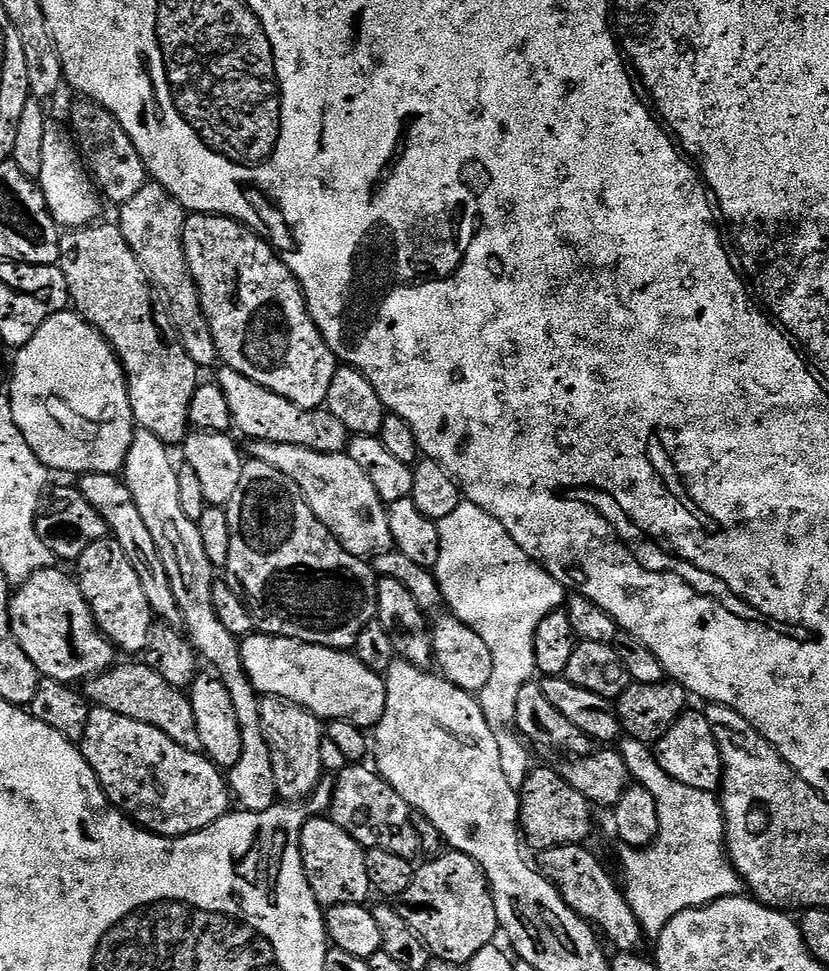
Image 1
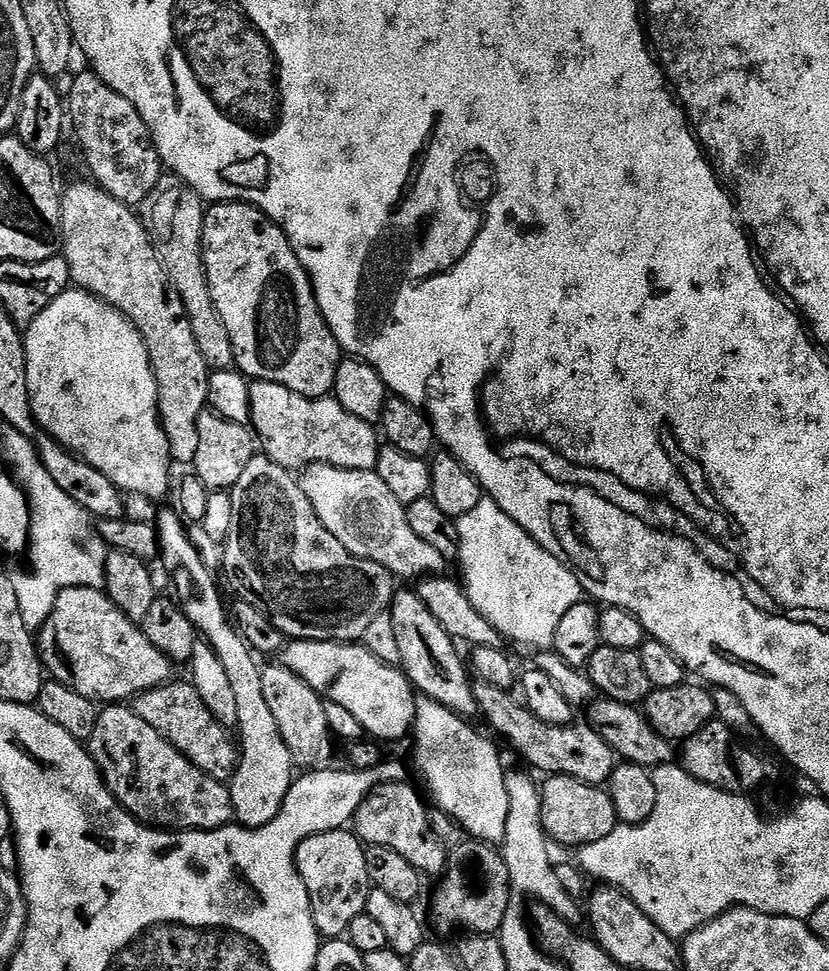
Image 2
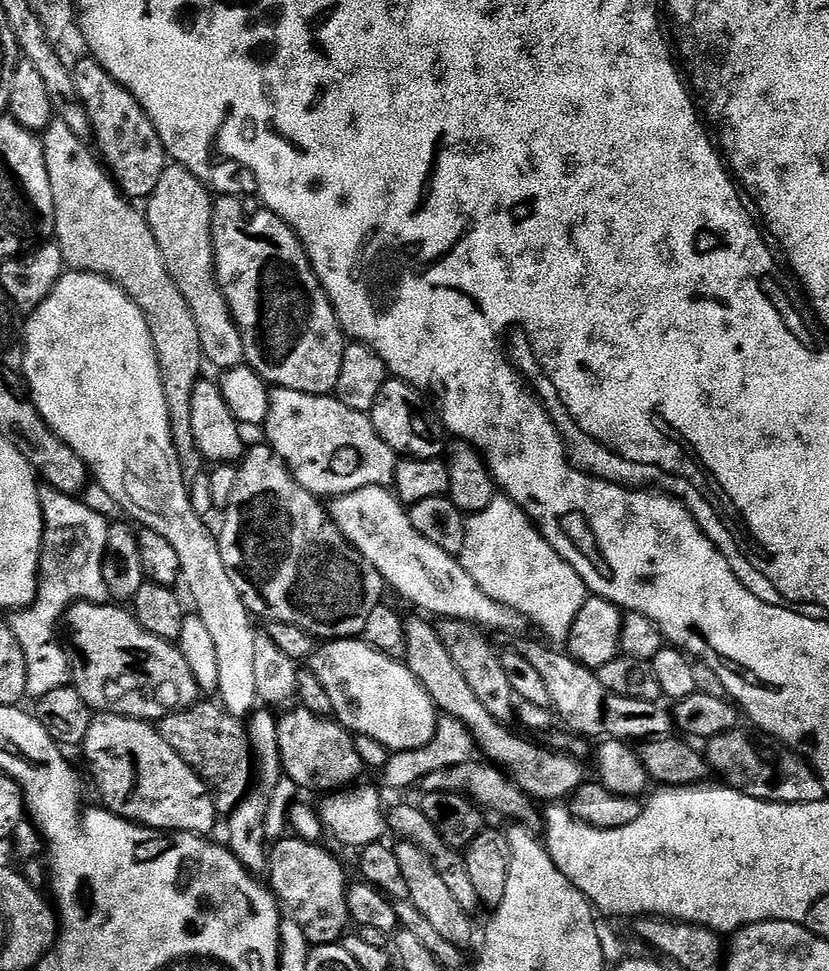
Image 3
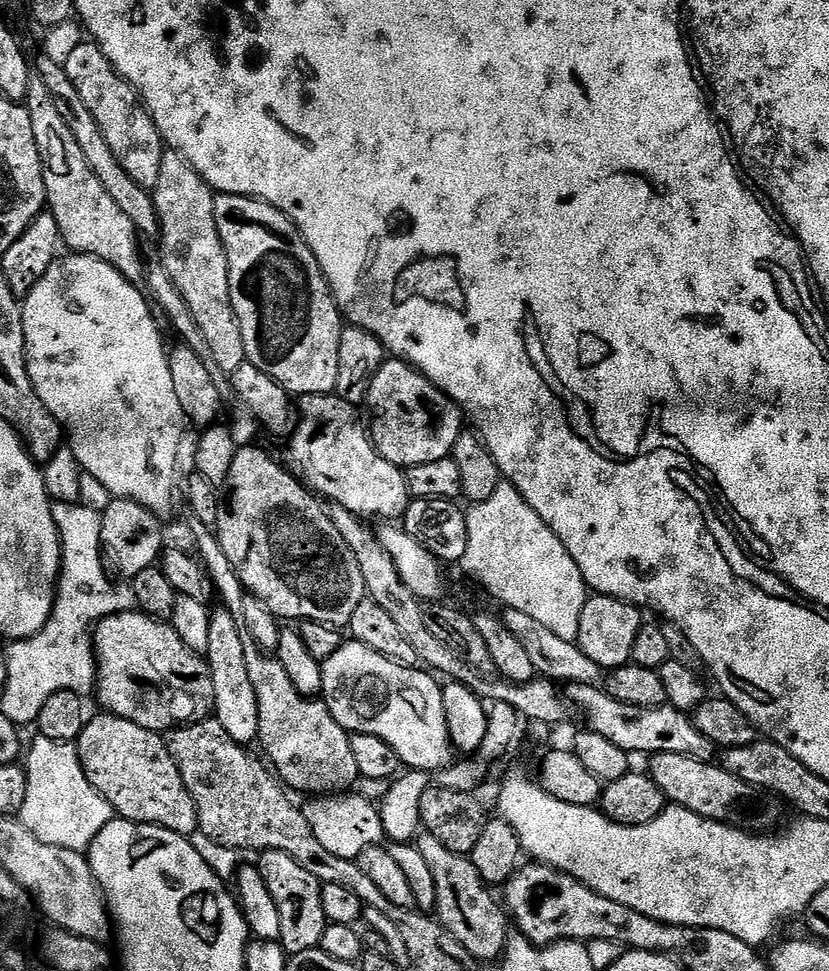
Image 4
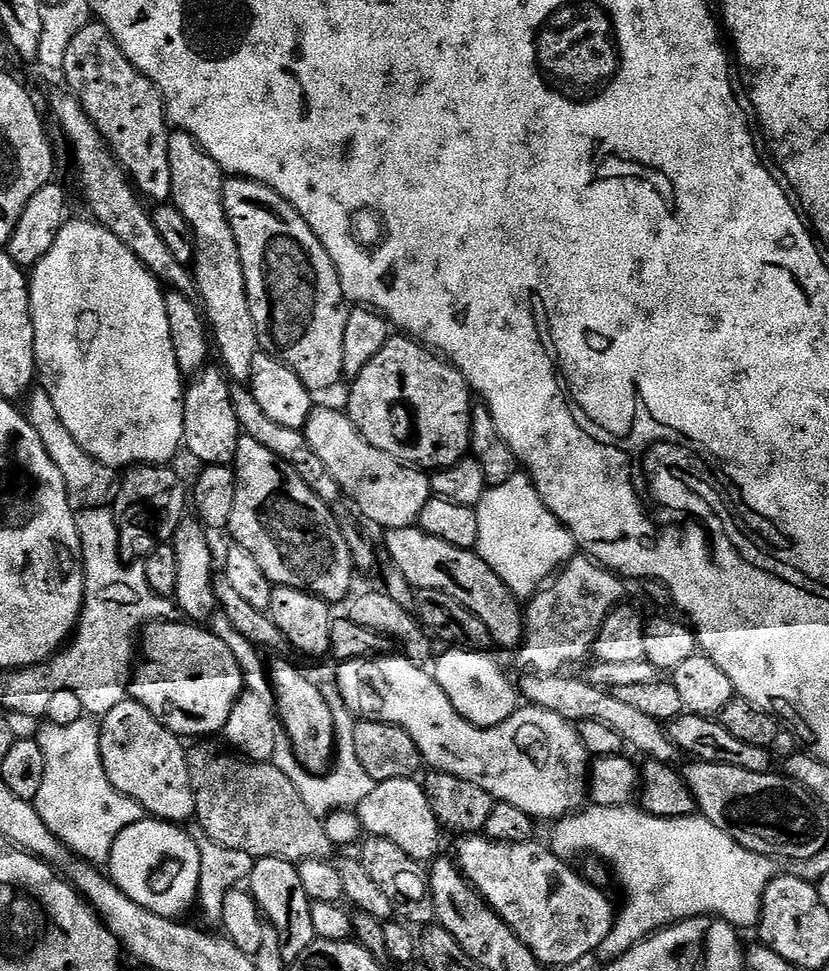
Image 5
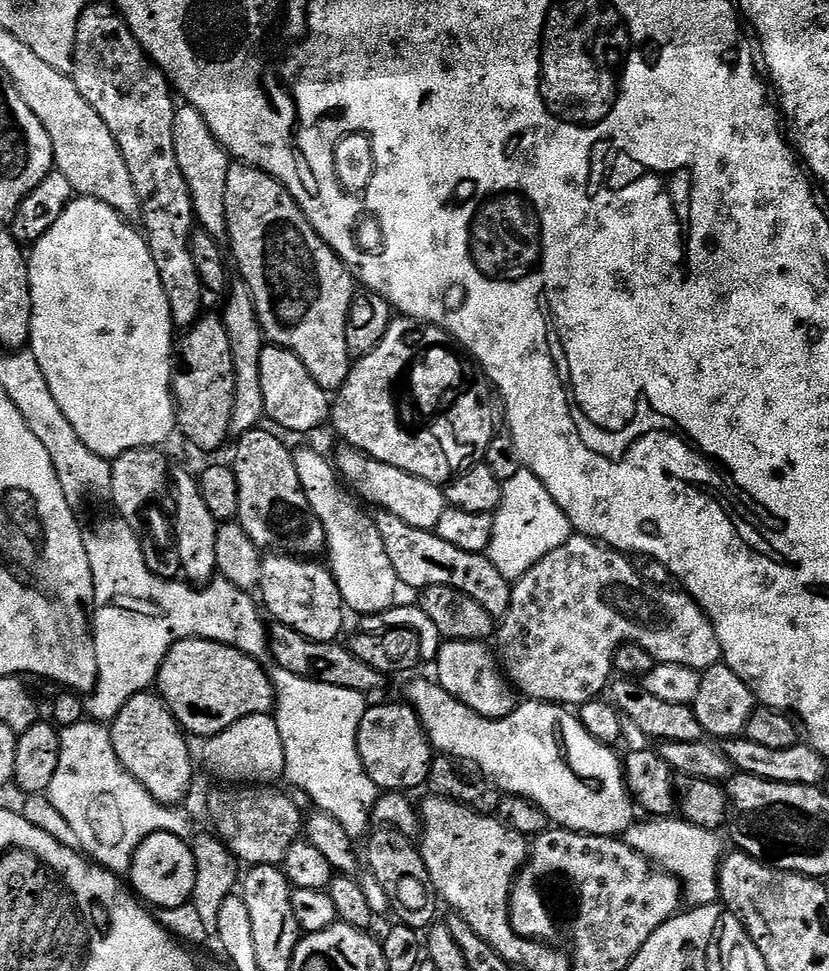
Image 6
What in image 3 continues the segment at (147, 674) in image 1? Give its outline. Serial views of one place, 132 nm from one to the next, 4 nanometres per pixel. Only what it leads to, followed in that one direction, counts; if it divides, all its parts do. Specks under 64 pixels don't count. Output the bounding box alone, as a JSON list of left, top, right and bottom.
[159,702,254,811]

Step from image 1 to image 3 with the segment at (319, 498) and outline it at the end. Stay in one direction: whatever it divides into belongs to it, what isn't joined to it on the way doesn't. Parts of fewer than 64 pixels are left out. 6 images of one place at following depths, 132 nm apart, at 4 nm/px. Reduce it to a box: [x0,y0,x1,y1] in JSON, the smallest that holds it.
[330,487,526,632]

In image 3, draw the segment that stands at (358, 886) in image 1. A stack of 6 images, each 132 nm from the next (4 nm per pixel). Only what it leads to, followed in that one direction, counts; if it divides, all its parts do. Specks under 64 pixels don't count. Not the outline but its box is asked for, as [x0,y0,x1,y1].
[266,838,350,946]

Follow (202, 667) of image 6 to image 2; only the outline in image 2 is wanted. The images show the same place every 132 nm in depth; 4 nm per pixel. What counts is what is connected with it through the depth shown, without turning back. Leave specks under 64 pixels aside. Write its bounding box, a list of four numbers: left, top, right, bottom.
[38,587,169,706]

